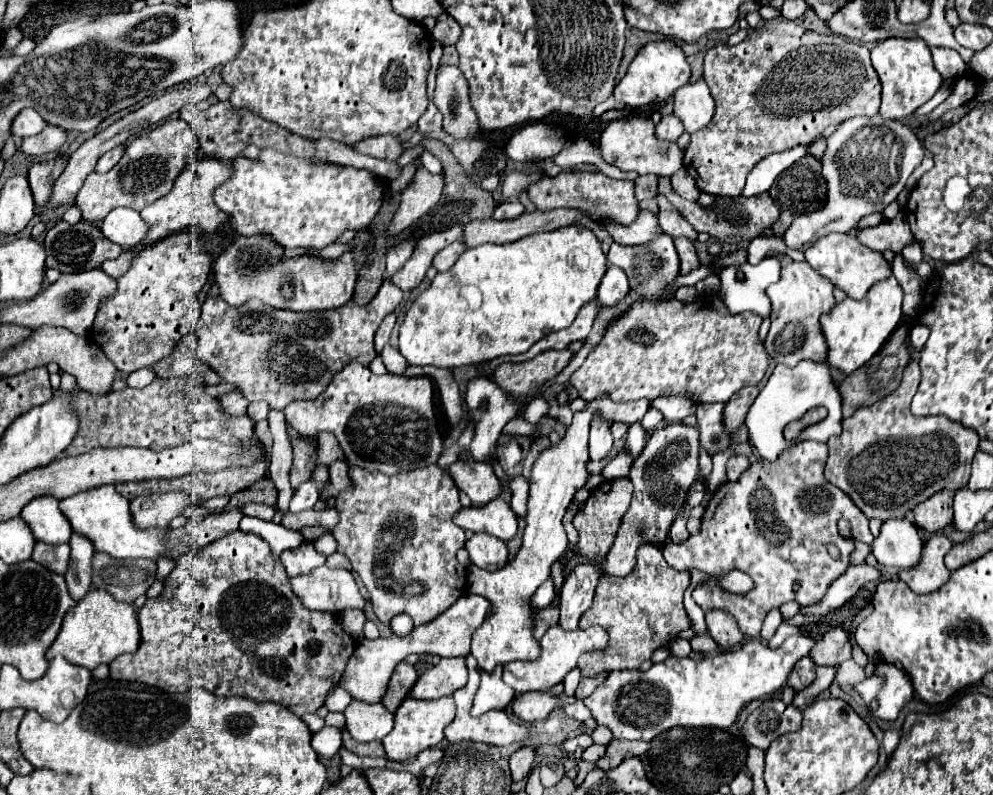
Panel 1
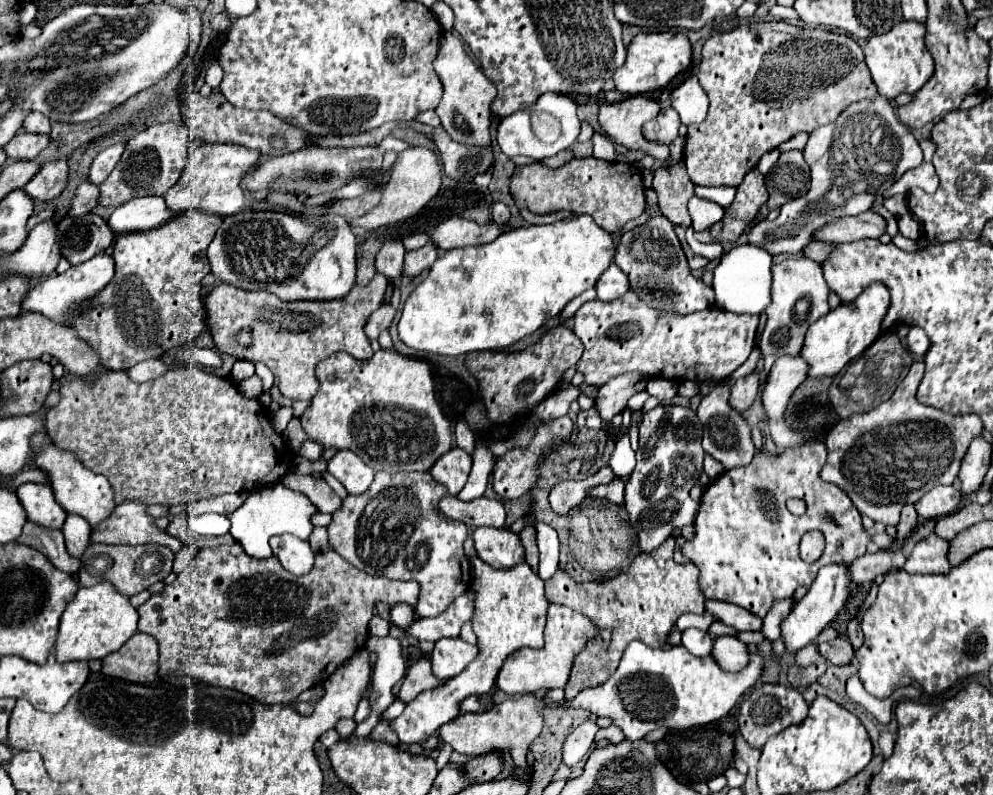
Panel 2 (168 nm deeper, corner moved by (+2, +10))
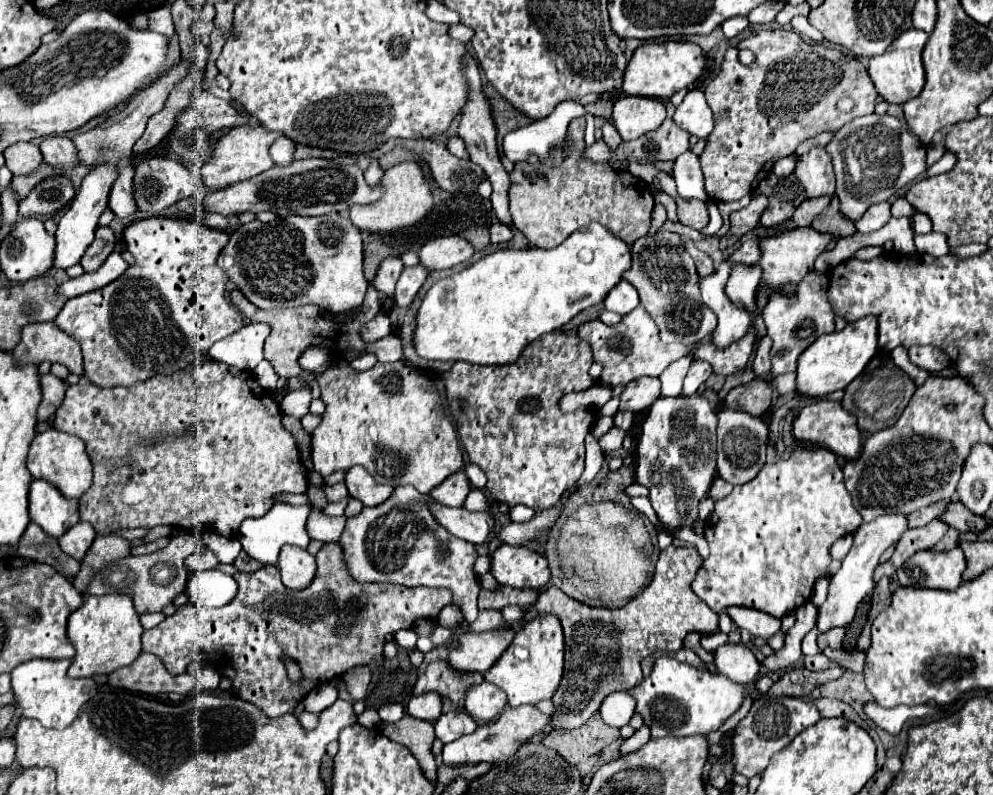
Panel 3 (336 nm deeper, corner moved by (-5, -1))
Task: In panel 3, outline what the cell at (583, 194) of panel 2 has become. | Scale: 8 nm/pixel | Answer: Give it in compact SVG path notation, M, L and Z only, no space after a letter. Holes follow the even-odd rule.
M578 118L568 128L570 144L566 148L566 154L570 154L558 168L546 168L538 162L524 162L516 164L514 172L510 174L510 214L514 226L530 240L532 246L538 248L554 248L562 244L574 230L598 222L604 228L608 228L614 236L620 236L628 246L632 246L638 238L646 236L650 230L650 216L654 208L654 198L648 188L648 184L636 176L632 176L628 170L614 170L608 164L596 164L582 160L580 154L584 150L582 138L584 138L584 120Z

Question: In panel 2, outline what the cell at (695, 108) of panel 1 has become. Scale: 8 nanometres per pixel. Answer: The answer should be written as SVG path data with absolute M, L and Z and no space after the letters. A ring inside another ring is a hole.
M691 75L671 93L671 101L673 101L673 109L679 113L683 125L701 123L709 109L709 99L707 99L705 91L701 89L695 75Z

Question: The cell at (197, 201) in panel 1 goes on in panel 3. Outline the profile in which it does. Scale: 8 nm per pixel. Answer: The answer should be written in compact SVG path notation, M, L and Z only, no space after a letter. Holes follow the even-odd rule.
M244 126L244 128L234 128L230 130L214 148L212 158L206 162L202 169L201 175L204 184L208 190L222 190L228 188L230 184L248 180L250 176L262 174L268 168L274 166L274 162L268 156L268 148L270 144L282 136L282 132L270 132L264 126Z

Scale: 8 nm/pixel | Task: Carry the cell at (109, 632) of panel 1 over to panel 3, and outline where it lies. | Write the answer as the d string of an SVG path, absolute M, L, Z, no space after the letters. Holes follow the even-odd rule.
M104 594L104 596L88 596L84 604L70 614L68 618L68 640L76 648L76 656L72 658L72 666L68 668L70 678L94 676L94 674L110 674L118 668L132 664L140 652L140 636L144 628L134 612L134 604L130 596L124 594Z

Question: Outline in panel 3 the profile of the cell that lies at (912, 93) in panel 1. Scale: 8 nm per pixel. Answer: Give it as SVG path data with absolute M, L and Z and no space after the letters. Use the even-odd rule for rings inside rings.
M916 28L906 30L904 34L900 34L890 48L886 48L884 54L870 58L870 66L868 66L868 74L878 90L878 94L882 96L882 100L890 102L890 104L904 104L906 100L916 98L926 82L926 72L924 72L924 64L922 64L922 50L924 44L928 40L928 34Z

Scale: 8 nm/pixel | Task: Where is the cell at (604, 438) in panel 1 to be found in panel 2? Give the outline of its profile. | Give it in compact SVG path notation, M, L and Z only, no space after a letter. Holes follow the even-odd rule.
M623 373L619 377L613 377L607 381L595 399L595 407L599 409L599 417L603 423L611 423L611 419L621 413L629 401L631 395L645 391L647 377L643 373Z

